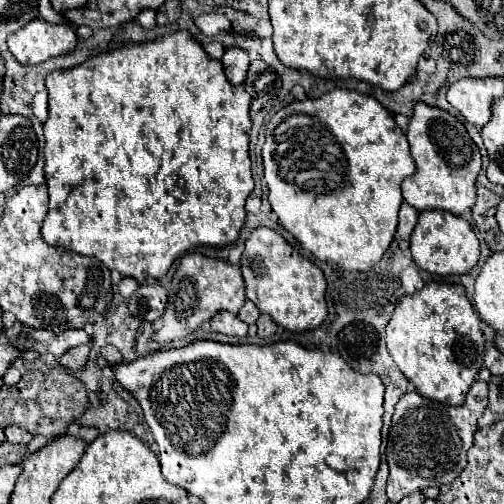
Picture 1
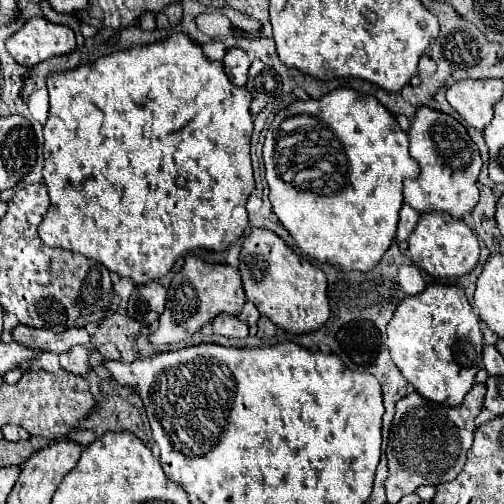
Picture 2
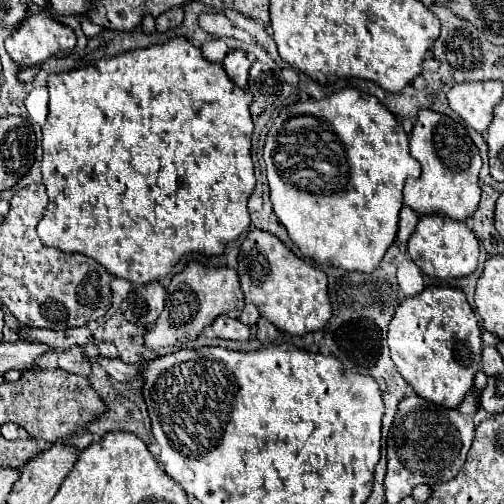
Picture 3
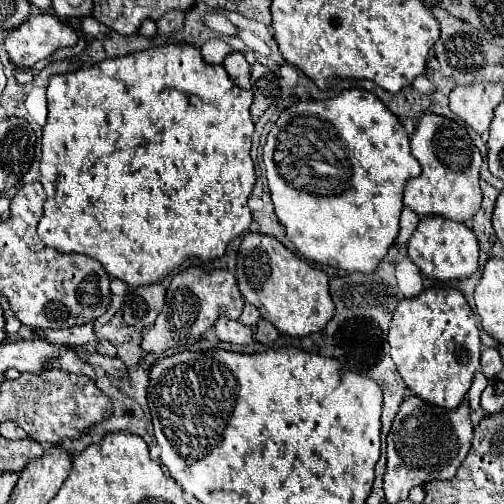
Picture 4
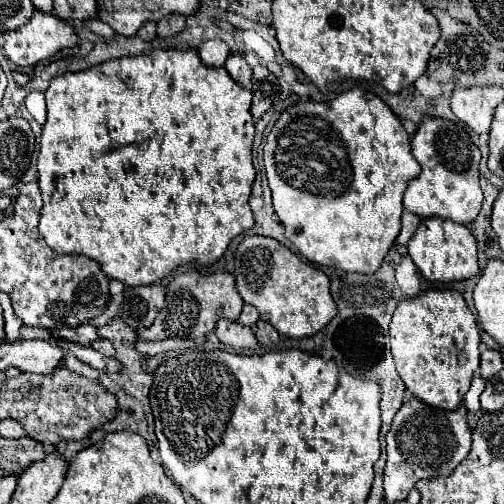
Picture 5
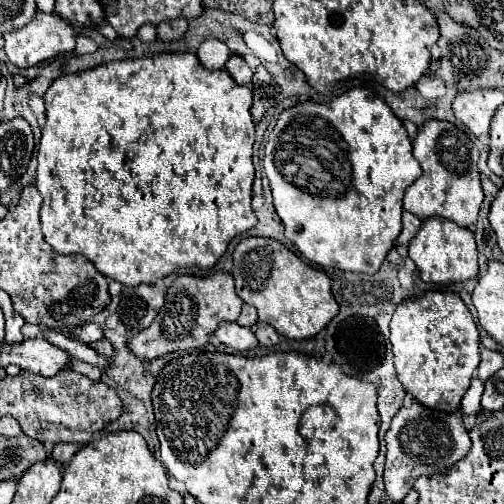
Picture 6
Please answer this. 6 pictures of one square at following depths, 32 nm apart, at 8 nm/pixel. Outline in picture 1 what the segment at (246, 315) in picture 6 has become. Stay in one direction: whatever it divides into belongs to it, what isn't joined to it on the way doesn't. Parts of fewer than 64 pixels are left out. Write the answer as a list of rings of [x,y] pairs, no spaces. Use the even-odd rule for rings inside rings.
[[[246,300],[246,304],[238,312],[238,318],[242,322],[246,322],[246,324],[254,324],[258,320],[258,316],[260,316],[260,312],[258,312],[258,308],[250,300]]]

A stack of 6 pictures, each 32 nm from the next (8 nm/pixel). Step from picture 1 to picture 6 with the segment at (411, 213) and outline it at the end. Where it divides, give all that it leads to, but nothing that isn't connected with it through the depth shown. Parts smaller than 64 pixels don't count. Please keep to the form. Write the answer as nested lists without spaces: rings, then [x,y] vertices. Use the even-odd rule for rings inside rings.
[[[404,212],[402,214],[402,232],[400,232],[400,236],[398,236],[396,242],[402,244],[402,246],[406,246],[414,238],[414,234],[418,232],[420,224],[422,224],[422,220],[418,216],[414,216],[410,212]]]

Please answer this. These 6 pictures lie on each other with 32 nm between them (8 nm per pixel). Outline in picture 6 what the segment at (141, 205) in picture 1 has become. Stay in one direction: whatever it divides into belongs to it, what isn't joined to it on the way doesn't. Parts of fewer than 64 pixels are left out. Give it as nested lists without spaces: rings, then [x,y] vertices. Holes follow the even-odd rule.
[[[160,52],[144,58],[126,58],[90,68],[80,74],[64,74],[56,78],[44,94],[46,102],[46,126],[40,138],[36,188],[44,198],[40,210],[44,240],[58,254],[82,254],[96,264],[96,268],[110,280],[118,280],[124,286],[156,284],[178,268],[198,266],[202,270],[212,268],[226,252],[230,240],[236,234],[250,230],[256,224],[256,216],[250,208],[254,166],[252,166],[252,144],[254,144],[254,122],[250,116],[252,92],[238,86],[226,70],[208,70],[200,64],[194,52]]]

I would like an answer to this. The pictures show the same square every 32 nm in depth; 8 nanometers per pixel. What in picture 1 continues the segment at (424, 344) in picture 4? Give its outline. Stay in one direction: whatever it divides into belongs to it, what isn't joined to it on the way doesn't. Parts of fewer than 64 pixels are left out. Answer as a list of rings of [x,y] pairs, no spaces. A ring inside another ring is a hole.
[[[428,282],[416,294],[404,296],[402,302],[396,306],[386,326],[386,346],[388,346],[390,356],[398,364],[398,368],[416,386],[418,394],[422,394],[424,398],[448,404],[448,406],[460,406],[472,382],[478,378],[480,368],[484,366],[486,340],[480,330],[480,318],[466,298],[466,288],[462,284]]]

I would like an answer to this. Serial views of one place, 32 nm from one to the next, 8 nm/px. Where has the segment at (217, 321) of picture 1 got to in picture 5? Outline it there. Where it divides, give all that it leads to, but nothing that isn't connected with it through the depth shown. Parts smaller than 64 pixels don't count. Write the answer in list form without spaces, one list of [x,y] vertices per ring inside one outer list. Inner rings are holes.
[[[220,318],[216,324],[216,336],[222,344],[234,346],[234,348],[254,348],[258,342],[254,338],[254,332],[240,322],[232,322],[226,318]]]

